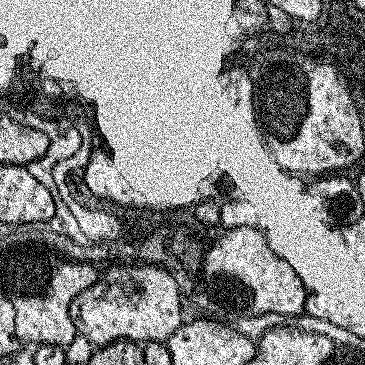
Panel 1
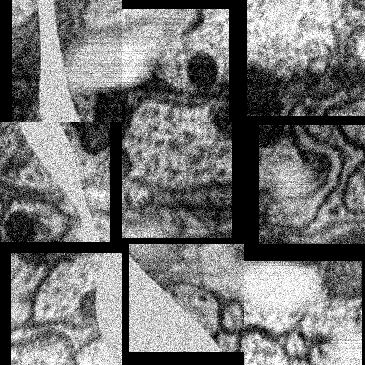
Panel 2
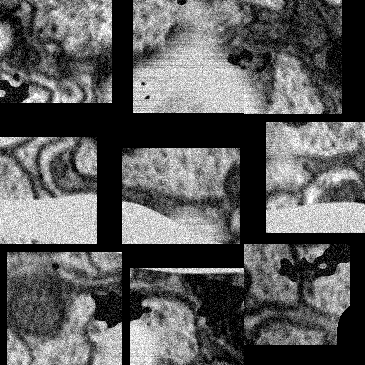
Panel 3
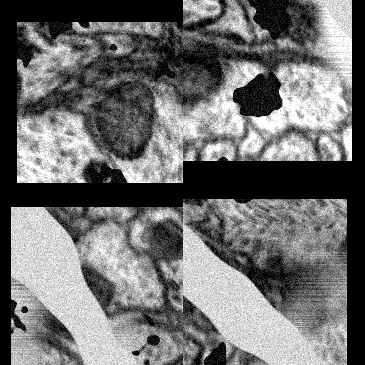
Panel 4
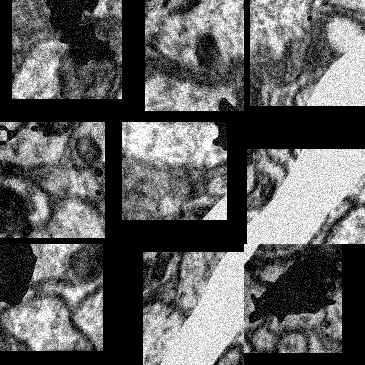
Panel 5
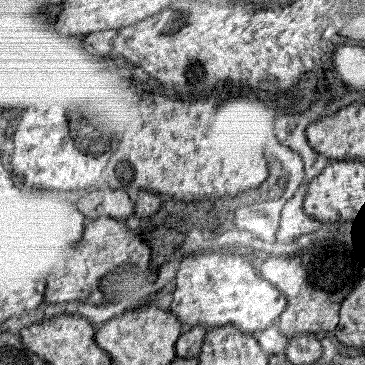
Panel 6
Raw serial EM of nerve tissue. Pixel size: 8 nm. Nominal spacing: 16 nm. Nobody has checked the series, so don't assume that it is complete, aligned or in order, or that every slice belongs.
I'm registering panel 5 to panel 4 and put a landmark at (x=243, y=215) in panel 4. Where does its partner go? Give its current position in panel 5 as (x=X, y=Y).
(x=289, y=0)

